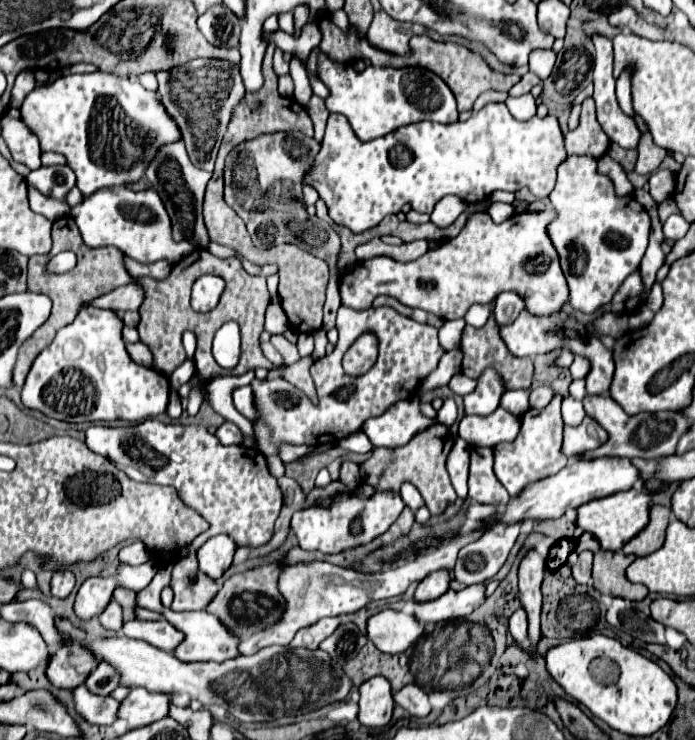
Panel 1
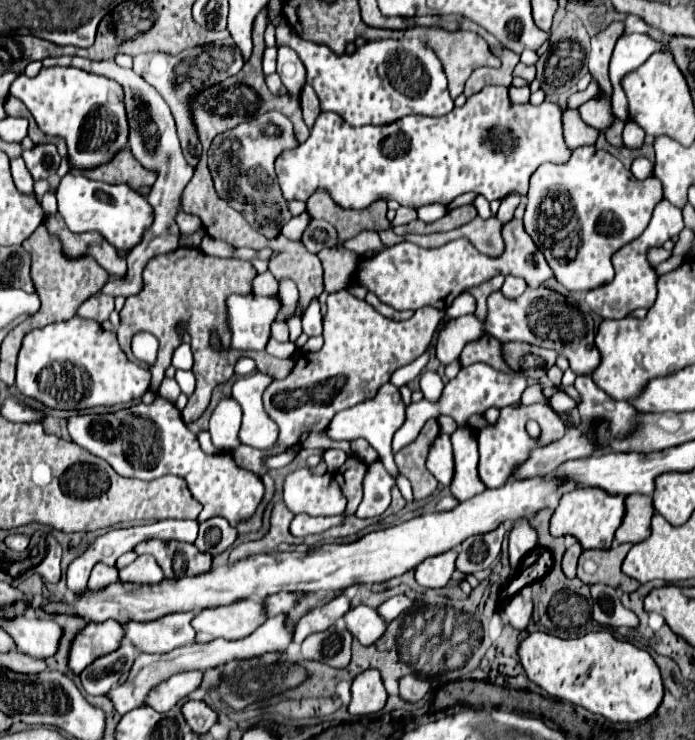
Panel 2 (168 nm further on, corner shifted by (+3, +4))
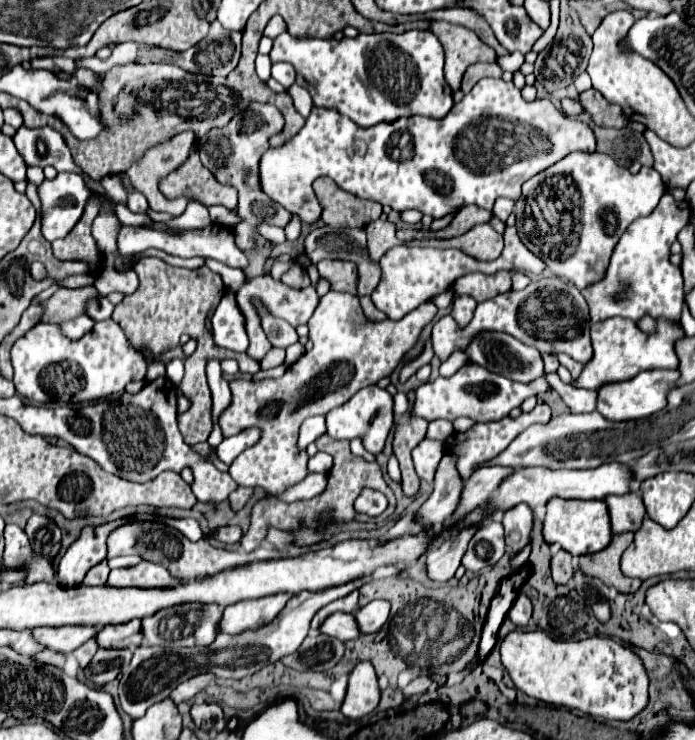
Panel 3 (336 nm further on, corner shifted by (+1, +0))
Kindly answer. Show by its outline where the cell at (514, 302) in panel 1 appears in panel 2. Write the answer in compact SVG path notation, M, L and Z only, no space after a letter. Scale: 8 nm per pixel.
M508 276L504 286L502 286L502 294L508 296L508 298L518 298L524 290L526 290L526 280L518 278L518 276Z

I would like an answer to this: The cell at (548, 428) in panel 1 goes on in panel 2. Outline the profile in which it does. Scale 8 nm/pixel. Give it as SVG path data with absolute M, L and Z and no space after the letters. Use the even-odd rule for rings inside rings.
M530 404L530 406L506 406L500 410L500 416L494 424L484 426L482 430L476 432L476 440L478 440L478 478L482 480L482 484L486 488L498 488L502 484L508 482L512 468L516 464L520 464L522 460L526 460L530 448L542 446L542 444L550 444L552 440L562 438L566 432L566 426L562 422L562 418L546 404ZM528 420L536 420L542 428L542 440L530 440L530 436L526 436L526 422Z

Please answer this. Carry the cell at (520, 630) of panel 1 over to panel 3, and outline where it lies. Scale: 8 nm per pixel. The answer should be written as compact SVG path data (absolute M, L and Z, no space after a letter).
M518 592L510 612L508 612L508 618L516 624L516 626L528 626L530 618L532 618L532 602L530 598L524 594L524 592Z

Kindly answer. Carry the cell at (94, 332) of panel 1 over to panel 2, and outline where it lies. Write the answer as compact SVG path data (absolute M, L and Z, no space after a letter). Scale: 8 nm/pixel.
M74 316L72 320L54 322L44 328L36 328L24 336L16 364L16 386L24 396L36 398L48 408L80 410L94 406L130 404L134 400L140 400L140 396L150 388L150 372L126 358L122 348L118 348L115 333L102 330L102 326L96 320L84 320Z

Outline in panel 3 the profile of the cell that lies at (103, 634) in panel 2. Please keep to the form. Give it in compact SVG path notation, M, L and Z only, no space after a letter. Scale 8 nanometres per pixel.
M130 620L126 624L104 626L96 634L98 648L128 648L130 644L142 642L140 620Z

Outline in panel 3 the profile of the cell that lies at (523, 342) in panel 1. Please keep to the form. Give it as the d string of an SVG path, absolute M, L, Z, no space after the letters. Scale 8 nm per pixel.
M556 276L540 278L530 282L520 292L506 292L498 294L488 302L480 302L476 306L474 318L466 328L460 328L452 316L444 316L434 324L432 330L432 348L434 354L444 362L452 352L460 350L466 352L468 344L480 332L506 332L516 340L538 348L542 354L568 354L576 362L586 364L592 358L592 344L590 344L590 316L584 296L576 286L564 282Z

